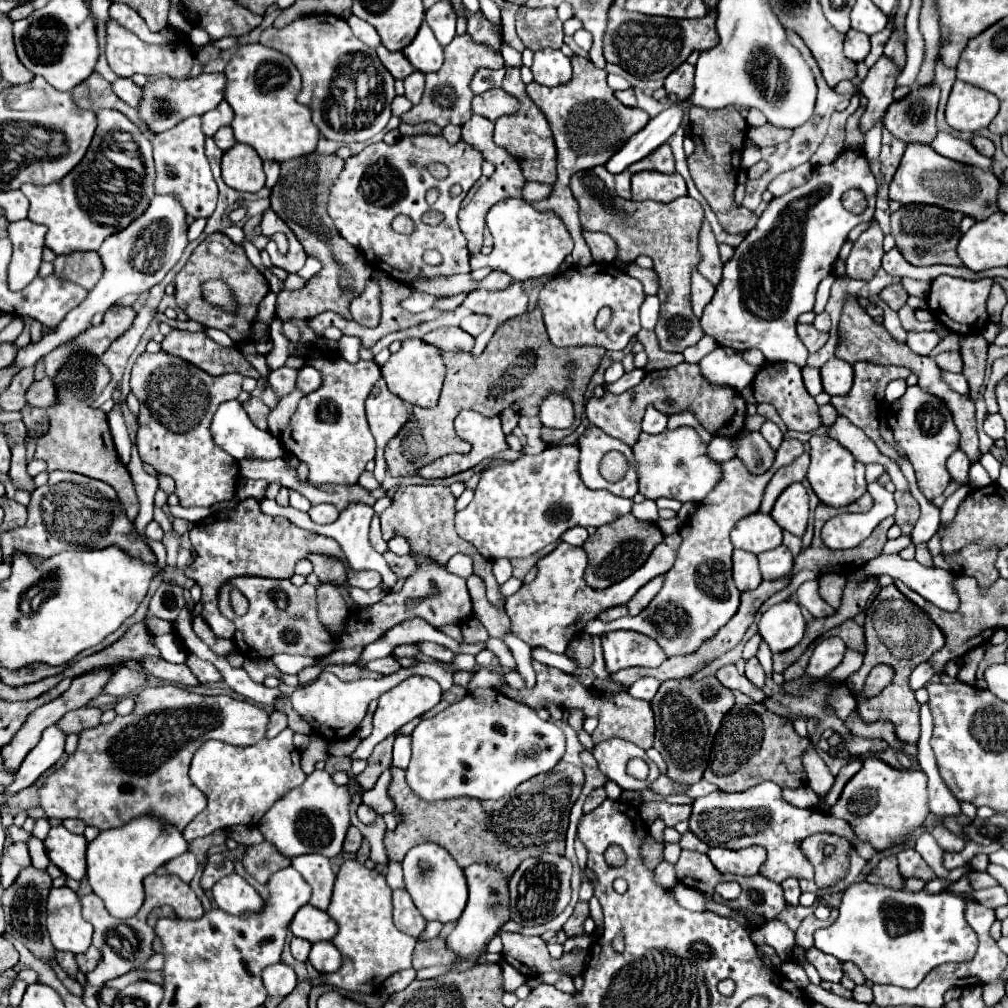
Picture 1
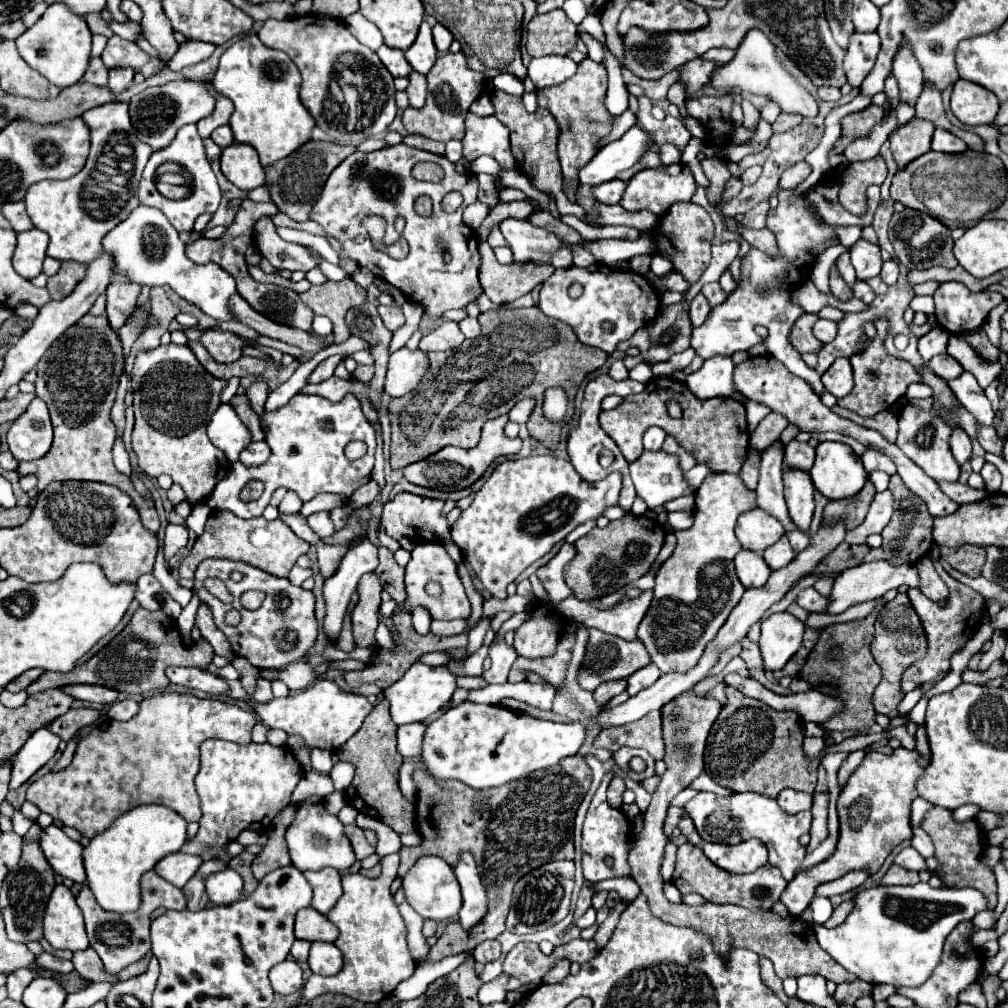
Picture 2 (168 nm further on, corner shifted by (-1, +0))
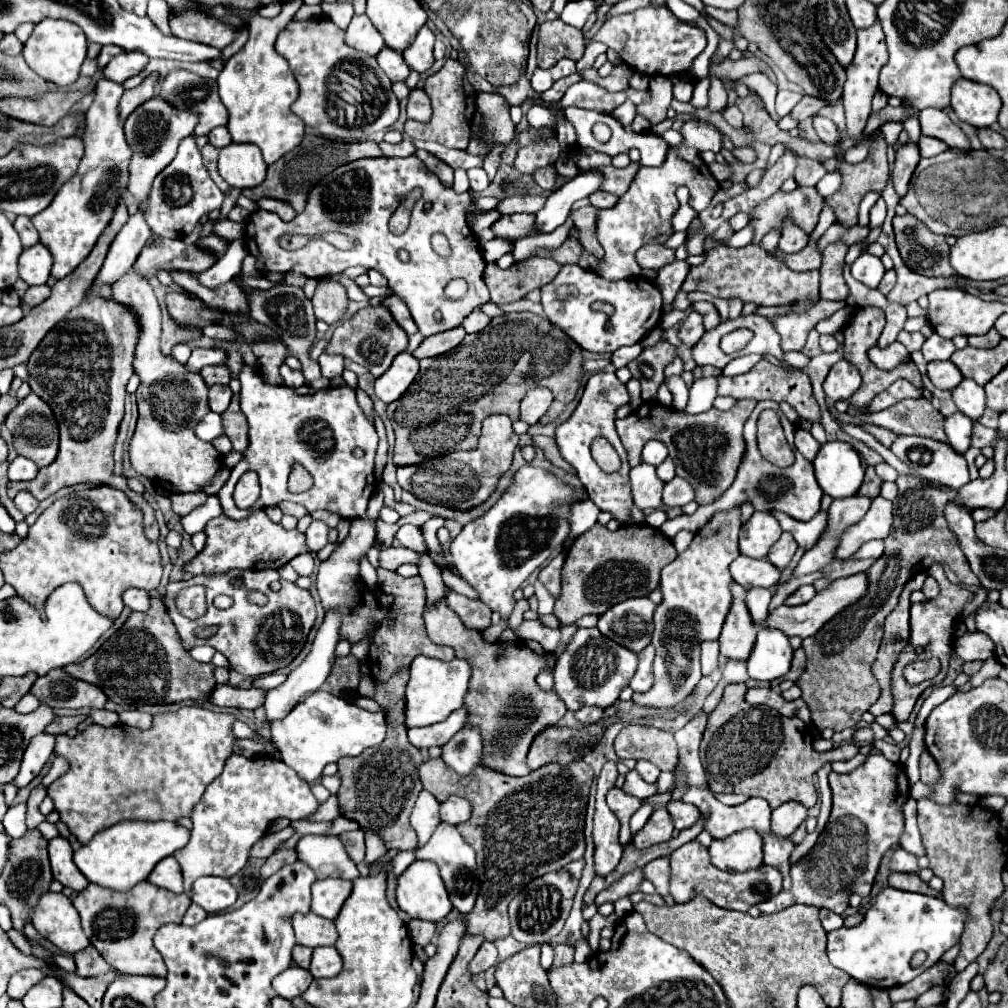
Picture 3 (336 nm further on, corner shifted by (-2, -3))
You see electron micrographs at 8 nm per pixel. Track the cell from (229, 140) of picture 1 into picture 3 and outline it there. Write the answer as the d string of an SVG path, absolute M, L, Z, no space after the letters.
M225 126L213 128L207 136L209 136L209 144L213 144L215 148L223 148L223 146L231 144L231 134L229 134L229 130Z

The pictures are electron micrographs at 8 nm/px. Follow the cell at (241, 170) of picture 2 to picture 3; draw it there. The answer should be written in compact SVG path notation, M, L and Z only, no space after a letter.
M229 144L219 150L219 174L233 188L253 188L265 180L267 164L255 144Z

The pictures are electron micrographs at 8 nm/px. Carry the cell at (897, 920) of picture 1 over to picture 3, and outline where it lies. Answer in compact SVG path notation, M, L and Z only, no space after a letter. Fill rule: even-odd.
M885 888L877 896L877 902L867 910L865 920L859 926L829 932L827 954L835 968L847 972L859 982L865 982L867 986L901 986L939 962L941 956L959 942L965 918L967 912L963 908L953 910L941 898ZM917 950L923 950L927 960L919 968L911 968L909 960Z

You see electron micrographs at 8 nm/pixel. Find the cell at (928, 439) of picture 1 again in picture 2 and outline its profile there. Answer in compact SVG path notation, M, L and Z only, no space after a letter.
M906 403L898 415L898 439L896 445L928 475L932 477L936 483L940 481L956 481L960 475L960 467L954 461L952 453L950 453L950 435L952 429L948 427L948 423L942 417L932 415L926 409L920 409L916 405Z

